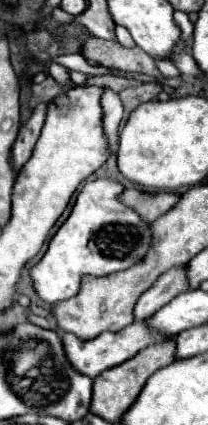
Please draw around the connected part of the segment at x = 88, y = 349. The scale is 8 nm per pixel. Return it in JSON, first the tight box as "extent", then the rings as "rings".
{"extent":[59,322,163,378],"rings":[[[133,322],[131,326],[127,326],[127,328],[123,328],[121,332],[115,332],[115,334],[113,332],[103,332],[97,338],[87,340],[87,342],[81,342],[77,336],[73,336],[69,332],[59,332],[59,334],[63,336],[63,348],[67,348],[67,360],[71,362],[71,366],[75,366],[75,370],[79,374],[87,374],[89,378],[97,378],[103,370],[109,370],[113,366],[119,366],[125,360],[133,358],[145,346],[151,346],[151,344],[163,340],[161,336],[151,334],[145,328],[143,322]]]}

